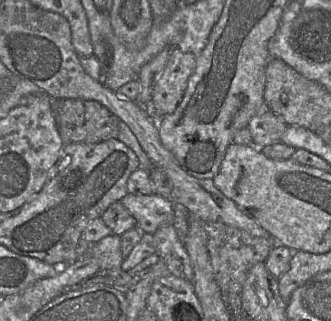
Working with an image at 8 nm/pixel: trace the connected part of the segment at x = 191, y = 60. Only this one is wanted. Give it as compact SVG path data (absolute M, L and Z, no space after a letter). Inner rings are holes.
M173 48L167 63L154 84L151 103L146 110L151 117L159 121L171 114L180 103L188 79L195 69L196 56Z

